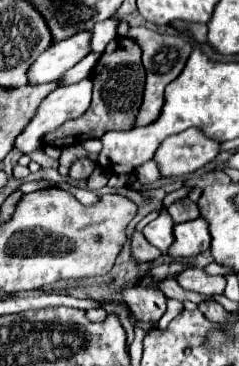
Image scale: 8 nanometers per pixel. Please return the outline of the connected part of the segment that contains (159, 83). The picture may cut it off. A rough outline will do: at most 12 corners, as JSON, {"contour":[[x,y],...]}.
{"contour":[[129,27],[143,51],[145,97],[137,125],[161,115],[165,87],[183,71],[191,45],[171,33]]}

